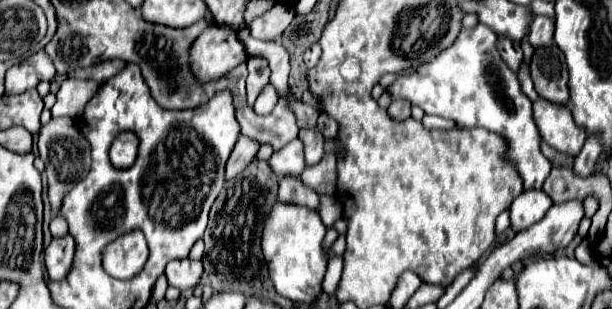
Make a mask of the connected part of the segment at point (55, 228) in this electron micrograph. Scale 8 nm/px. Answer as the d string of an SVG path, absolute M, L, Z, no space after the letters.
M61 216L51 218L51 222L49 222L49 232L51 232L53 238L65 236L65 234L67 234L67 222L65 222Z

